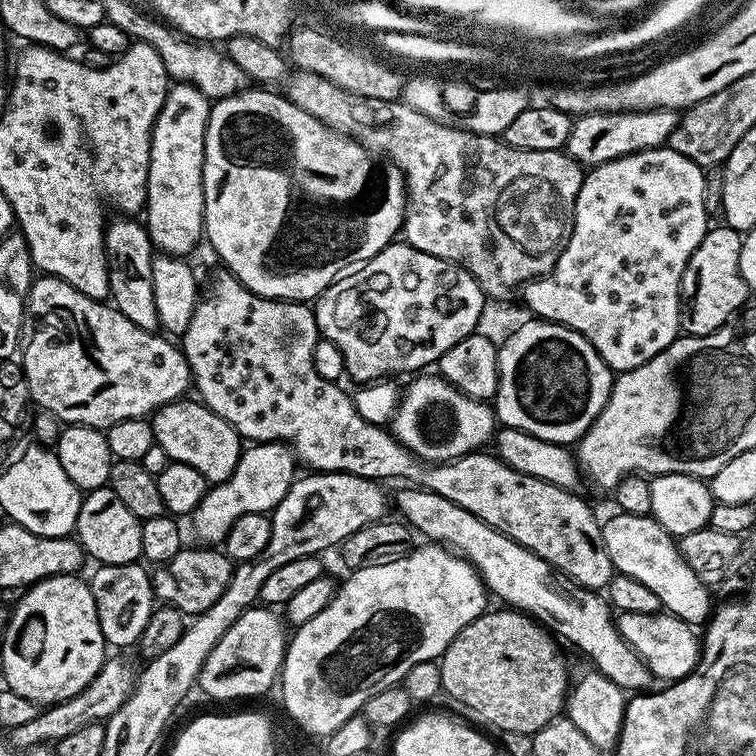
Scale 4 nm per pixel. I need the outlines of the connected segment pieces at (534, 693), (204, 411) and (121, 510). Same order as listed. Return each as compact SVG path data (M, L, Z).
M486 610L474 618L474 622L463 628L454 642L446 646L443 656L439 657L442 692L445 697L448 695L450 699L465 704L486 723L500 728L501 733L517 732L531 736L565 711L566 697L570 691L568 668L564 665L564 656L555 644L557 641L553 633L543 623L519 610L492 611Z
M181 398L163 404L152 413L150 423L153 441L165 450L169 461L194 466L194 470L198 470L198 474L202 474L202 478L207 480L209 485L220 484L230 478L238 466L242 437L202 402L188 399Z
M107 486L91 489L81 499L74 536L84 547L85 553L96 559L97 565L135 564L142 557L142 522Z

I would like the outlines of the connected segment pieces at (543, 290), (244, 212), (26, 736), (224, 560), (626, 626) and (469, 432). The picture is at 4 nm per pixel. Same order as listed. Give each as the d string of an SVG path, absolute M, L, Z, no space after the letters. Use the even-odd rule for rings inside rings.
M663 146L659 148L644 149L638 153L630 153L629 156L619 157L616 160L607 161L593 167L585 175L582 182L582 190L578 190L576 209L574 210L574 226L570 234L570 242L562 250L556 265L545 276L539 276L536 280L530 280L523 285L524 300L533 317L541 320L550 320L554 324L561 324L578 334L582 334L598 350L598 354L608 363L613 373L629 372L638 366L648 364L654 354L662 354L670 342L681 335L680 326L680 283L682 274L690 262L690 254L698 250L702 238L708 233L710 221L708 221L708 208L704 205L704 176L705 169L698 167L690 158L682 158L672 148Z
M245 90L243 92L235 92L233 96L227 96L225 100L217 100L208 109L208 129L206 130L206 138L204 139L204 169L202 170L202 190L204 191L204 236L206 240L212 243L214 251L220 255L220 260L225 269L231 272L244 284L245 288L249 288L254 294L265 296L271 300L299 300L301 302L315 301L334 281L339 280L349 270L355 269L357 266L363 266L368 263L370 258L374 258L384 249L387 244L393 243L397 239L398 233L404 227L404 210L406 207L406 189L404 186L404 175L400 172L400 167L392 160L387 158L377 158L364 145L359 144L357 140L351 136L342 136L333 128L327 128L322 122L318 122L318 118L310 118L310 114L306 114L306 110L298 110L298 106L294 106L294 102L290 102L287 95L276 93L276 90L256 90L260 92L251 92Z
M112 654L105 659L95 678L74 698L63 700L61 704L49 704L35 718L22 726L11 729L7 733L9 744L16 750L27 750L40 745L52 746L57 741L70 736L90 724L106 722L130 698L138 679L137 669L132 669L128 660L123 660L123 655Z
M212 546L197 547L181 547L180 552L174 554L174 558L170 558L167 564L157 567L151 573L152 590L157 601L172 605L188 618L195 618L201 612L210 610L210 606L214 606L214 602L222 598L226 586L232 581L234 571L233 561L223 551Z
M663 610L654 614L619 613L618 627L620 637L640 655L644 665L650 669L653 677L660 682L675 682L690 675L700 659L701 641L694 633L693 625L678 619Z
M420 374L415 377L416 380L413 382L409 388L405 387L403 389L402 395L400 397L400 404L396 408L396 419L392 421L390 425L390 431L393 436L399 440L402 446L406 446L407 448L415 454L417 458L422 461L425 461L430 464L445 464L446 462L450 462L451 460L457 460L458 458L462 458L463 456L469 456L471 452L481 451L485 447L484 443L491 441L493 439L494 433L498 428L498 421L496 418L495 411L485 401L483 400L475 400L474 398L470 398L466 394L462 394L457 388L454 387L453 384L449 382L449 380L444 379L443 376L439 374L433 374L433 376L424 376L428 374Z

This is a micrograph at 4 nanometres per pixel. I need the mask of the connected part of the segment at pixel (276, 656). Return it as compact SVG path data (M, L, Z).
M253 606L232 623L202 666L199 691L204 691L212 700L244 700L247 696L262 695L271 684L273 687L277 683L289 637L286 632L284 636L286 624L281 613L279 616L276 612L279 611L268 606Z

